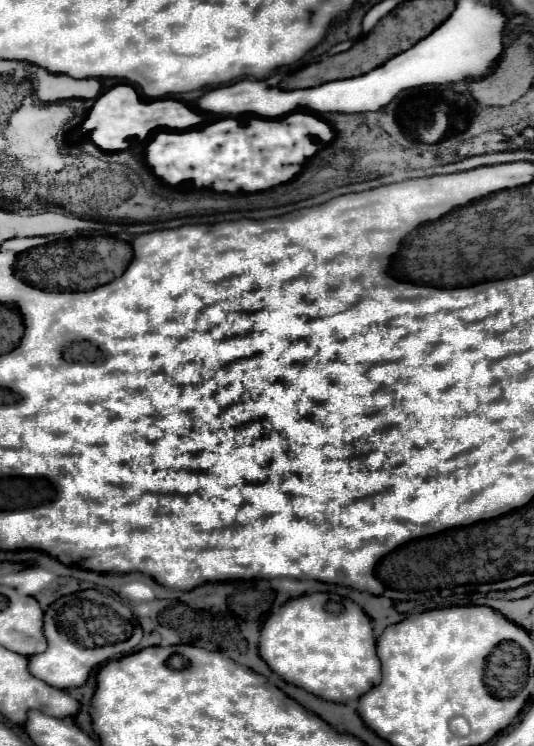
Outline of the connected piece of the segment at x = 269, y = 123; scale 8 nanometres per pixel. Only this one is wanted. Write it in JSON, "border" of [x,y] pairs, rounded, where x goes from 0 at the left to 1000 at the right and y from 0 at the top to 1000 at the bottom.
{"border":[[[543,151],[528,160],[423,157],[348,176],[296,176],[270,200],[270,218],[311,248],[356,245],[408,259],[479,259],[543,243],[599,197],[581,178],[618,170],[581,151]]]}

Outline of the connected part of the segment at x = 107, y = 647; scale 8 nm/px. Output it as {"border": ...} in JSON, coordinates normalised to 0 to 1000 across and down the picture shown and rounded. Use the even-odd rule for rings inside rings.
{"border":[[[146,792],[135,798],[120,798],[109,800],[97,811],[90,811],[82,816],[82,827],[79,827],[79,846],[86,854],[86,873],[71,875],[71,878],[56,878],[52,881],[52,899],[109,924],[127,924],[127,921],[150,921],[154,916],[161,916],[169,899],[187,891],[199,889],[202,883],[217,883],[225,878],[240,878],[255,870],[255,865],[266,857],[266,843],[255,835],[255,830],[247,827],[243,814],[217,798],[195,798],[187,792]]]}

